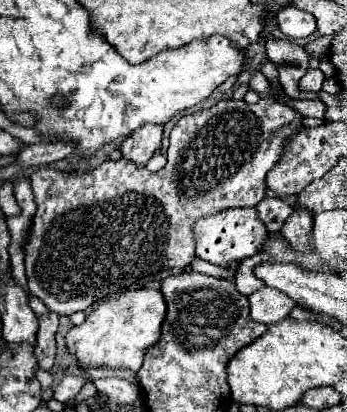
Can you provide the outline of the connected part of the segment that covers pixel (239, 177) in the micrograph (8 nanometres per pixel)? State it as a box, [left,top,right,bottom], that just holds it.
[24,100,302,314]

